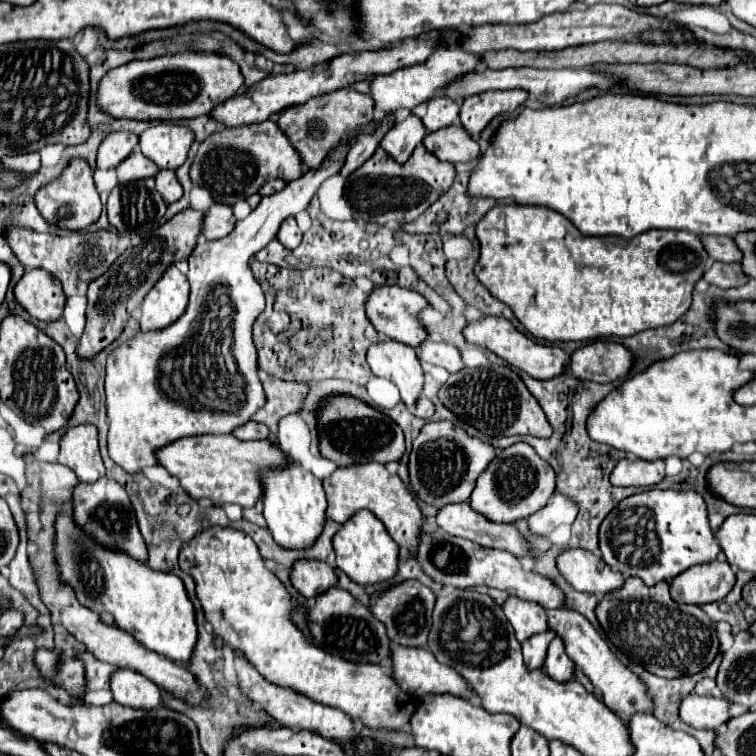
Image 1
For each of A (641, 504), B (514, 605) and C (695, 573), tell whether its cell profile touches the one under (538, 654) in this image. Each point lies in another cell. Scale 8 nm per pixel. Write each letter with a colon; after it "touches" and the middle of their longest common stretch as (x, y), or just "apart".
A: apart
B: touches (535, 634)
C: apart

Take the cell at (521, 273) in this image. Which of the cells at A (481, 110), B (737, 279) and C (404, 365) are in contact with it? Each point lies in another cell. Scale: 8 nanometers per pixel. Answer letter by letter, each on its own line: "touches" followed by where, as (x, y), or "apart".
A: apart
B: touches (707, 269)
C: apart

